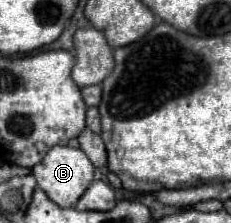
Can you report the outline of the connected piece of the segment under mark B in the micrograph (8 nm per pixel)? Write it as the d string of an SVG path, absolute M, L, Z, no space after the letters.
M57 145L43 157L41 163L37 163L31 169L31 173L37 179L37 187L43 189L53 203L57 203L59 207L73 207L81 199L81 195L87 191L87 187L91 185L95 177L95 167L81 149Z

